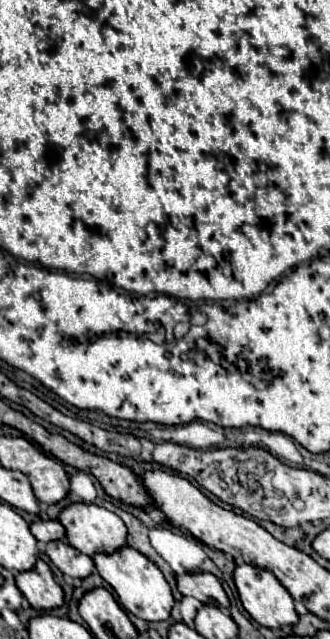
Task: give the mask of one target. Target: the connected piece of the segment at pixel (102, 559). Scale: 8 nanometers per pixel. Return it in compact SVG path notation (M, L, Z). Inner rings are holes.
M122 546L114 550L114 554L94 554L94 562L96 562L98 574L114 588L122 606L128 612L132 612L142 620L152 620L152 622L166 620L170 616L170 610L174 606L170 586L164 580L162 572L144 554L140 554L130 546Z

